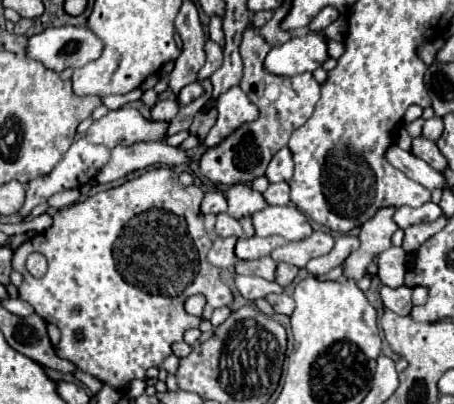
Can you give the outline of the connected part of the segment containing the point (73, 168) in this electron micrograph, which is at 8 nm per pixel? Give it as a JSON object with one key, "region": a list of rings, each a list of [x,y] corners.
{"region":[[[79,136],[79,138],[73,142],[73,146],[65,152],[63,160],[55,166],[53,172],[45,174],[45,176],[41,176],[41,178],[35,178],[35,180],[31,180],[31,182],[27,184],[27,200],[25,200],[25,204],[23,204],[23,208],[21,208],[19,214],[21,214],[21,216],[29,216],[31,210],[33,210],[37,204],[47,202],[53,194],[63,192],[63,190],[67,190],[67,188],[81,188],[81,186],[93,182],[95,176],[99,174],[99,168],[103,168],[103,164],[107,164],[109,152],[111,152],[111,150],[109,150],[107,146],[91,144],[91,142],[87,142],[83,136]]]}

